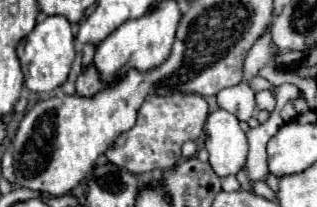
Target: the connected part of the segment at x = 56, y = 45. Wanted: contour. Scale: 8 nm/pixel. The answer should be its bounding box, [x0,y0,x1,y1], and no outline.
[18,16,74,92]

